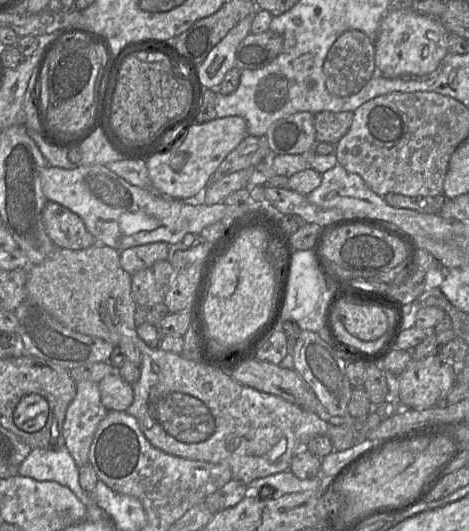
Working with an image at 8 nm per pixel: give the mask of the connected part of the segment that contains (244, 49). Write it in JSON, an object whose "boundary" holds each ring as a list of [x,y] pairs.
{"boundary":[[[270,30],[260,34],[249,33],[237,46],[235,66],[240,69],[259,69],[271,63],[283,51],[283,38]]]}

